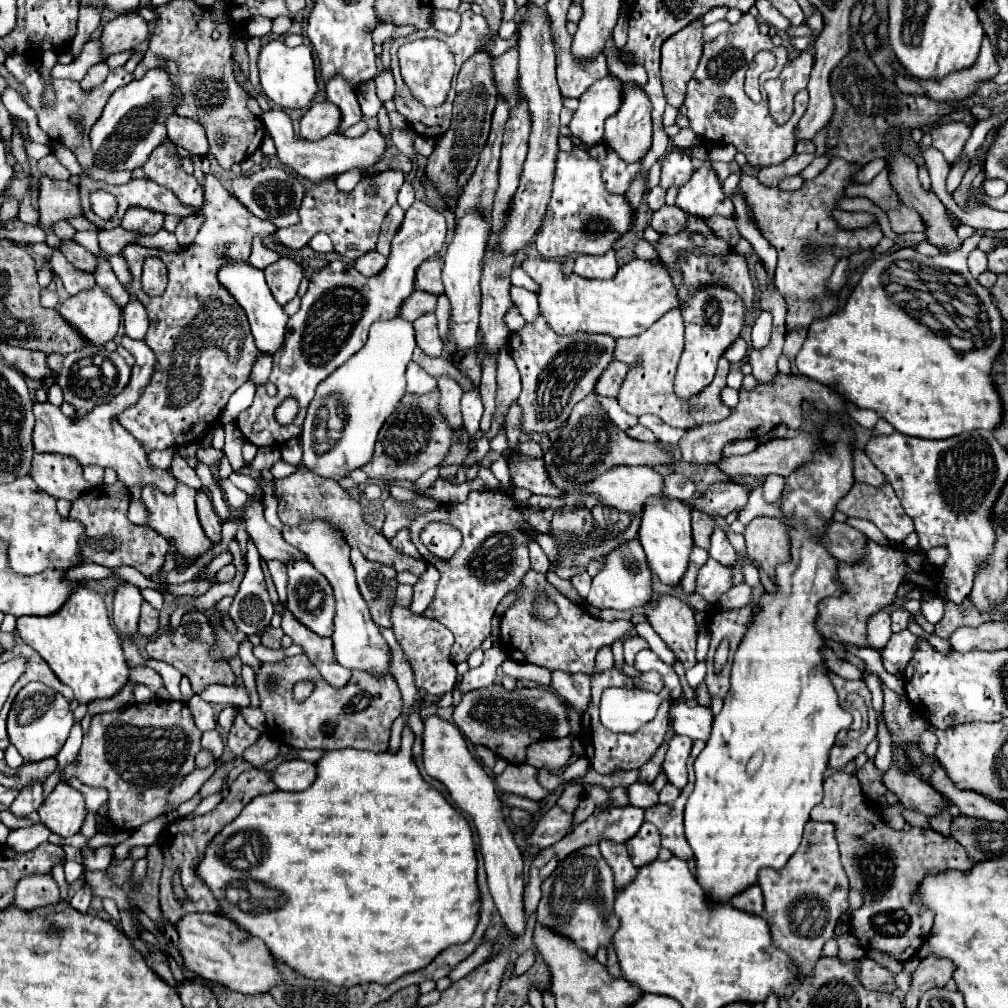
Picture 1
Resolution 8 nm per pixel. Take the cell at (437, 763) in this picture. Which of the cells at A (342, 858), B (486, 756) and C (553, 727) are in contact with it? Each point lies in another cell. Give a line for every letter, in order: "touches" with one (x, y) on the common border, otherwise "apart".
A: touches (456, 806)
B: touches (479, 760)
C: touches (462, 733)

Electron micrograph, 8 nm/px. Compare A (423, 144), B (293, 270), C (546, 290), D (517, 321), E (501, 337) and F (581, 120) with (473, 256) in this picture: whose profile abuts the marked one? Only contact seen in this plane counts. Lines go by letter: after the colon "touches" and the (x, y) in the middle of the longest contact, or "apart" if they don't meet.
A: apart
B: apart
C: apart
D: apart
E: touches (480, 281)
F: apart

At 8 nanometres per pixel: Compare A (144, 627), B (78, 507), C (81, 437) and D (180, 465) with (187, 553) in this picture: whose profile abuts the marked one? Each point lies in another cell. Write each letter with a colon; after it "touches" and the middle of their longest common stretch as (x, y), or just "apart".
A: apart
B: touches (161, 534)
C: touches (161, 489)
D: touches (186, 484)

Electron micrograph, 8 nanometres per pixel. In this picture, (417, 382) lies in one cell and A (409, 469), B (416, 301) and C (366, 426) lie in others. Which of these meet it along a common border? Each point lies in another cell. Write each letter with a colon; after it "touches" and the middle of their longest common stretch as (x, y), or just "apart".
A: touches (420, 394)
B: apart
C: touches (405, 376)

